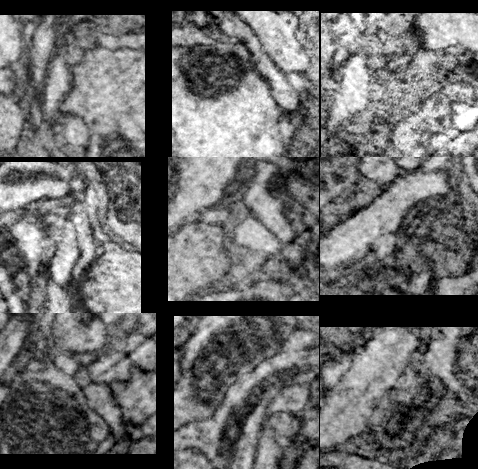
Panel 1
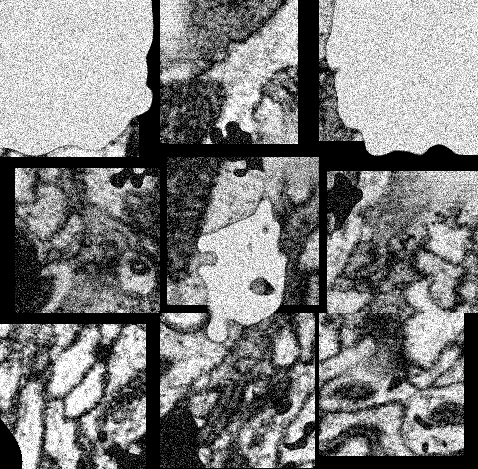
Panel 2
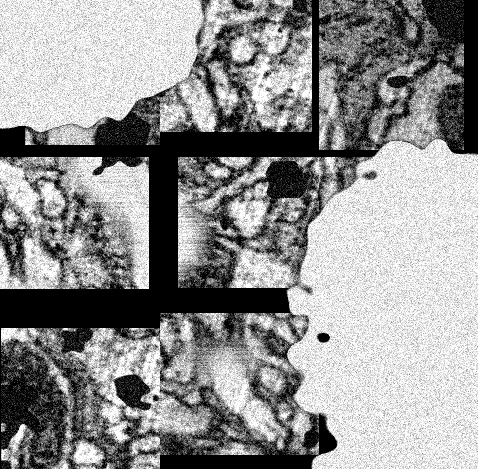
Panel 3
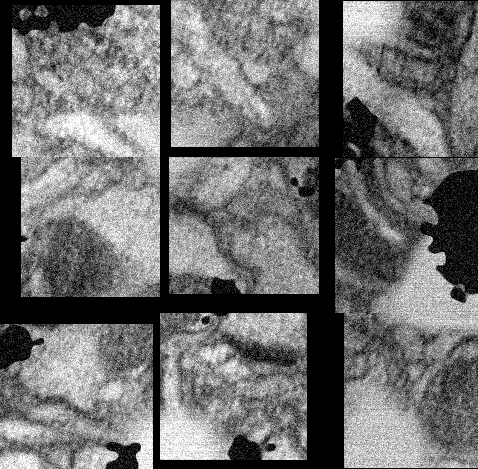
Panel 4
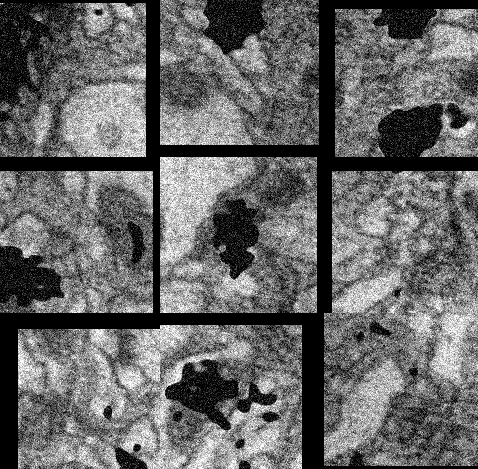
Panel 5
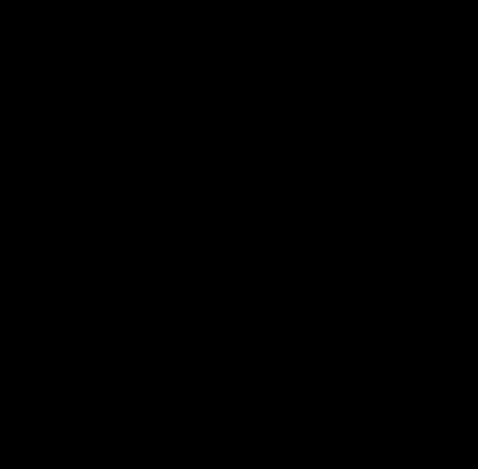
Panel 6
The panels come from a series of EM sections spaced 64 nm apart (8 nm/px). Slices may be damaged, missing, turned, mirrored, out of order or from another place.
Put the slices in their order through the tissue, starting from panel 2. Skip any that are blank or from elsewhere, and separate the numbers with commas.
2, 3, 4, 1, 5

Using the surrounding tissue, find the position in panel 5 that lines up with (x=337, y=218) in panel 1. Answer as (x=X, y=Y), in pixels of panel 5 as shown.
(x=346, y=280)

